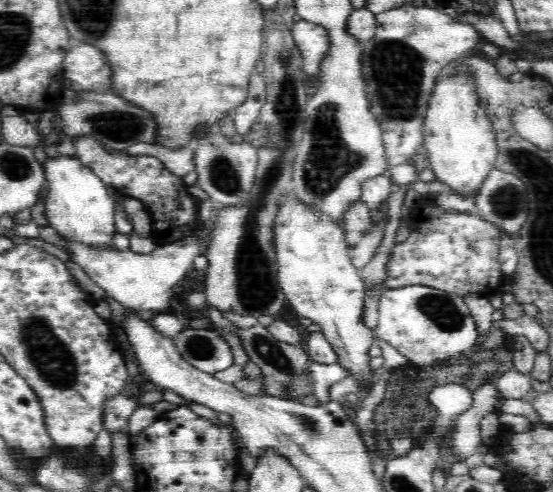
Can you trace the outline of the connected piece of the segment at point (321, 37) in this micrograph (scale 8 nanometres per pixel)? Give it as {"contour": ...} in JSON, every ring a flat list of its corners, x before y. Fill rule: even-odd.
{"contour":[[300,19,296,21,291,28,292,35,300,53,302,53,302,71,304,71,304,82,307,76,313,75,319,82,320,61,330,48,330,39,328,33,323,26,319,24,308,22,307,20]]}

